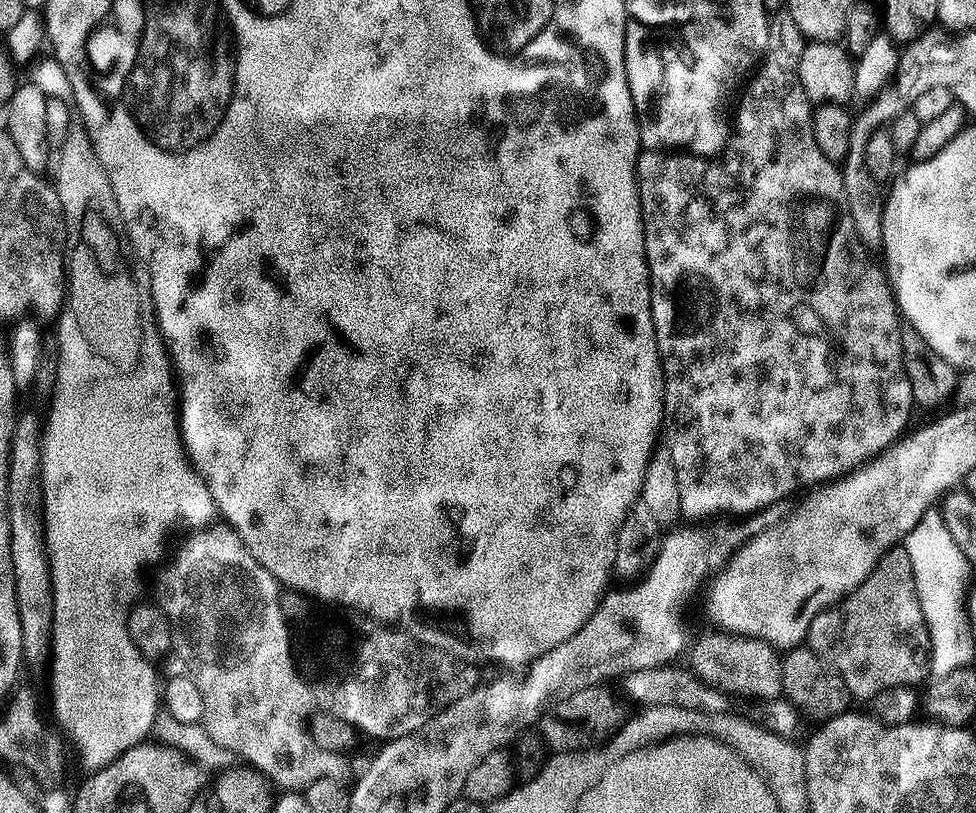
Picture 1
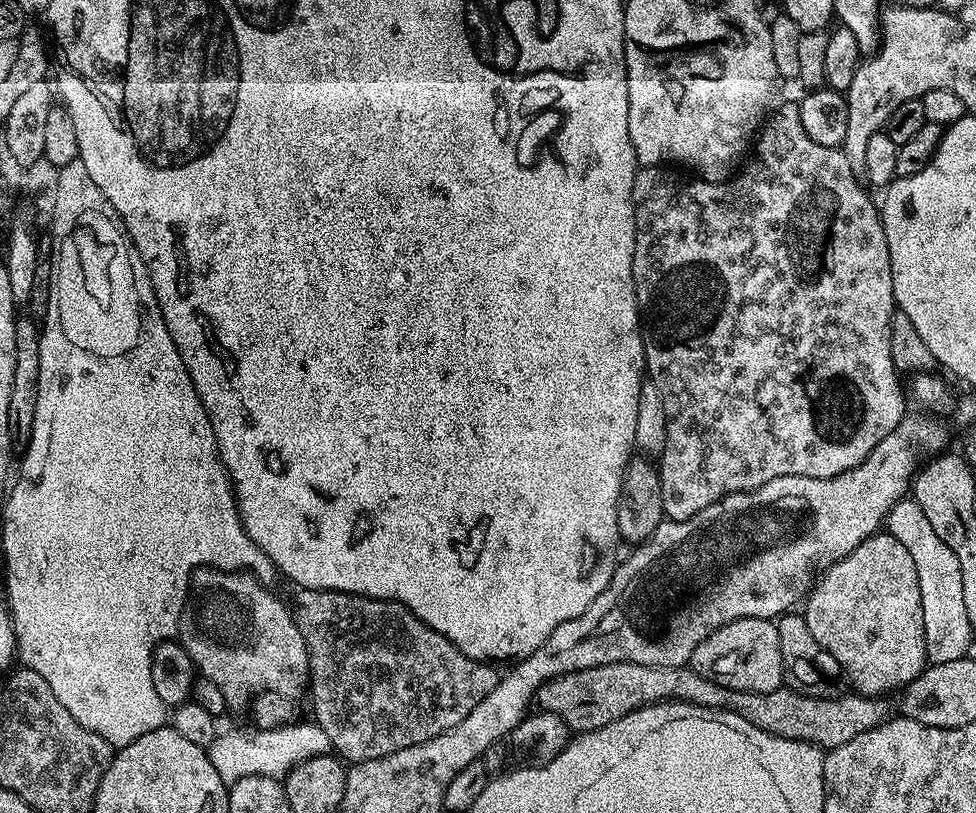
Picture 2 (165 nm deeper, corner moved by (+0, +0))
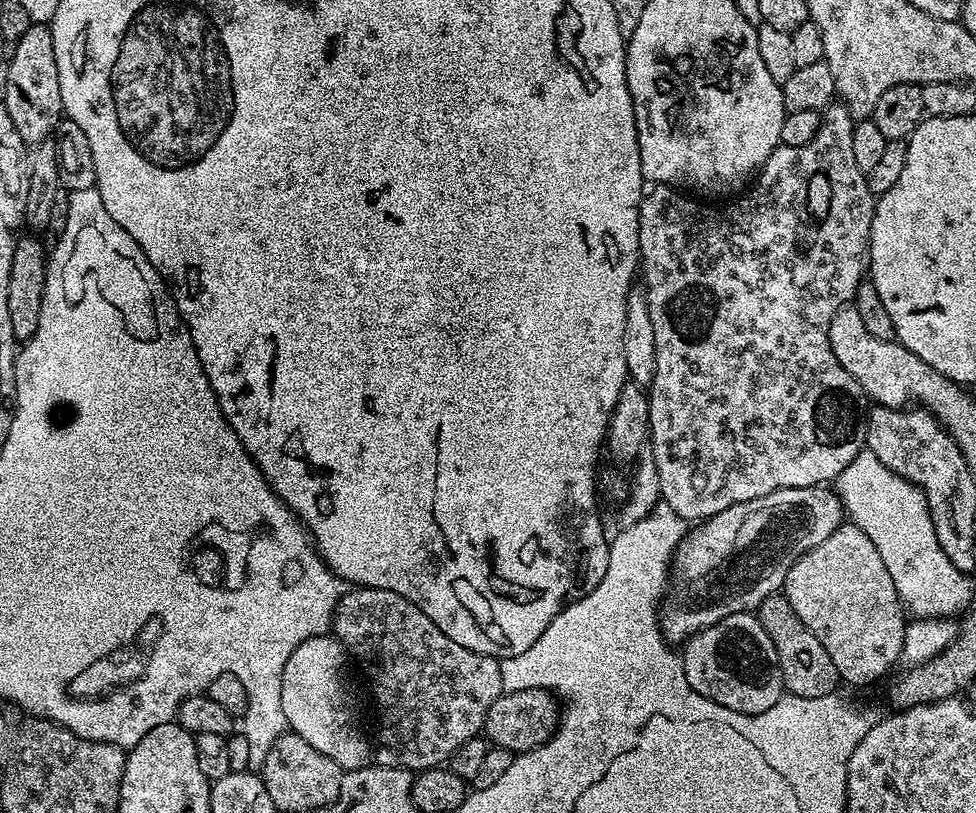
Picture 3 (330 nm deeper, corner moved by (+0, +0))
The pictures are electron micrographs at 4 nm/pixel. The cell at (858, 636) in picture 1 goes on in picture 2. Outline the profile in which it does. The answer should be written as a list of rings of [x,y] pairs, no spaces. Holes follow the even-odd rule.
[[[878,530],[874,535],[868,536],[861,542],[853,552],[845,552],[839,557],[824,573],[820,576],[820,581],[811,585],[810,591],[807,593],[806,599],[802,604],[802,615],[806,626],[810,630],[810,634],[814,634],[814,642],[818,642],[818,646],[822,646],[825,652],[828,652],[839,671],[844,672],[843,679],[853,684],[855,691],[861,696],[883,697],[883,692],[892,692],[903,689],[904,685],[909,684],[914,678],[918,678],[918,674],[923,672],[926,667],[927,656],[927,640],[924,637],[923,628],[923,612],[922,612],[922,596],[919,592],[918,572],[914,566],[914,560],[910,556],[910,552],[902,546],[898,539],[891,535],[887,530]]]

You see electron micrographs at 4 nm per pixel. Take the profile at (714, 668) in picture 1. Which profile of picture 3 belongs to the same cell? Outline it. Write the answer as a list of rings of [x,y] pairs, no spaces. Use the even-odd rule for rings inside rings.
[[[753,613],[730,614],[722,622],[694,633],[683,645],[682,655],[686,682],[710,702],[726,706],[726,710],[762,714],[786,694],[774,642],[770,642],[770,634],[762,630],[760,619]]]

